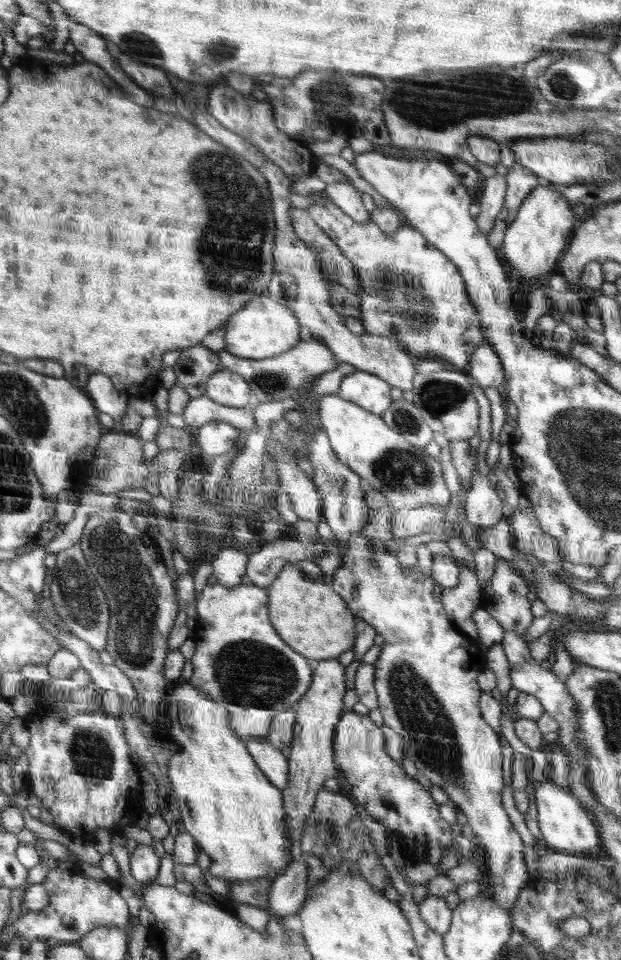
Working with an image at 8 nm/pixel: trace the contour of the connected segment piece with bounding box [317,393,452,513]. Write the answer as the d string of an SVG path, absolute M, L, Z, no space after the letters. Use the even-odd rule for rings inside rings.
M337 393L320 398L317 413L341 462L361 478L363 485L380 492L390 507L407 513L420 506L448 506L452 494L442 477L440 459L430 457L424 447L406 442L400 433L386 426L381 416L343 399Z

